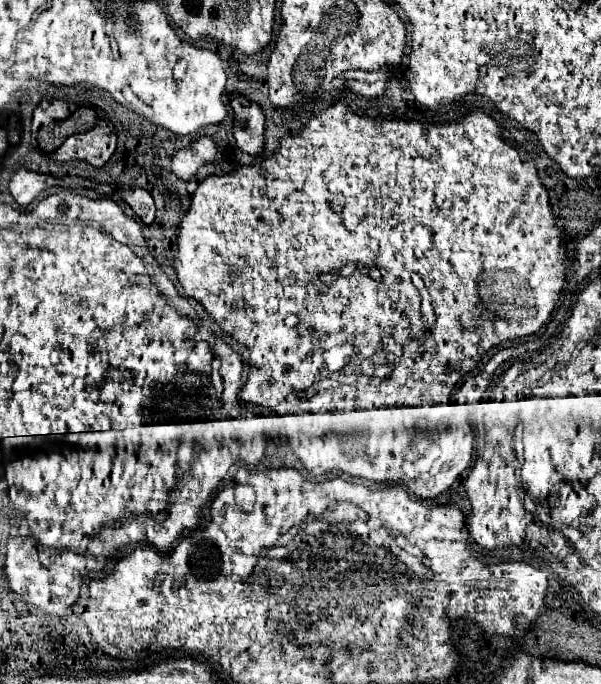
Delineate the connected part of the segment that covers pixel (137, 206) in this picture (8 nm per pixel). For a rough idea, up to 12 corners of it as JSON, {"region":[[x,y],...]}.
{"region":[[127,188],[121,198],[143,224],[153,224],[155,204],[147,190]]}

